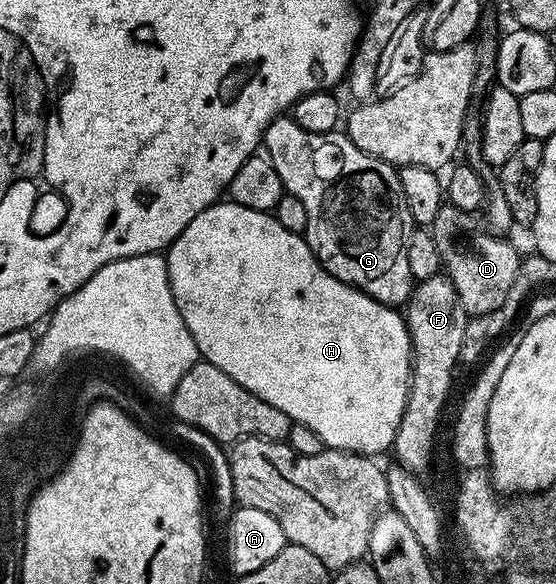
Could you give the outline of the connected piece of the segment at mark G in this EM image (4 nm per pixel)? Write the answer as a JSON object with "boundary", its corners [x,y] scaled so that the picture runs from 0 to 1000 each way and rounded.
{"boundary":[[[522,197],[500,200],[473,226],[469,248],[478,267],[487,271],[491,286],[498,286],[498,300],[505,300],[511,325],[541,341],[549,368],[556,368],[549,411],[585,464],[592,464],[592,471],[608,481],[647,495],[687,522],[730,524],[739,514],[743,493],[732,435],[732,404],[739,401],[743,380],[736,348],[728,348],[728,327],[721,327],[718,289],[698,276],[649,259],[649,252],[626,238],[622,226],[549,224]]]}

